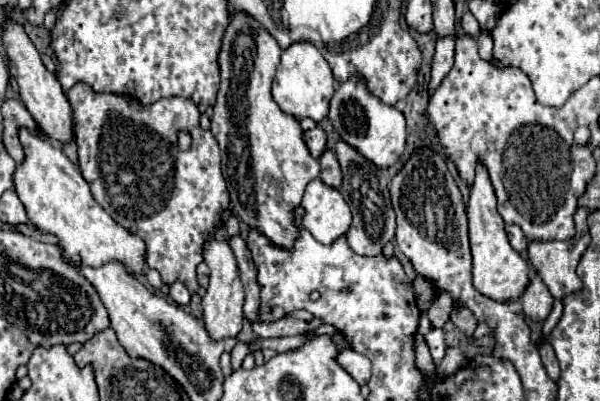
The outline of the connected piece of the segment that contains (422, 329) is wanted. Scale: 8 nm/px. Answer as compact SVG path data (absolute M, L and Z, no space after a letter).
M426 311L420 313L420 325L418 325L418 333L424 335L428 347L430 347L430 353L432 353L432 361L438 365L446 353L446 345L444 345L444 333L440 329L432 329L430 323L428 323L428 315Z

